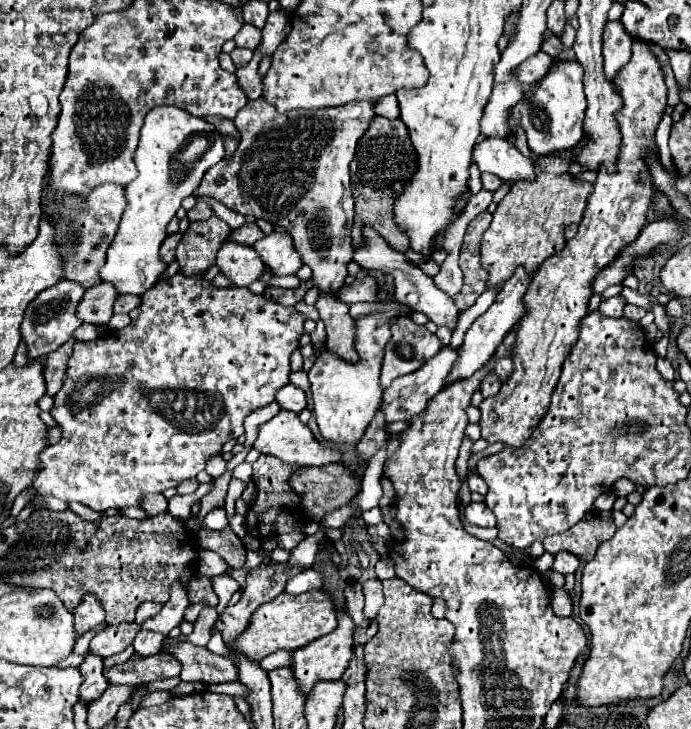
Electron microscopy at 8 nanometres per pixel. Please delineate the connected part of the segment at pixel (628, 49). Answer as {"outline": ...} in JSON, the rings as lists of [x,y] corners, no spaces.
{"outline":[[[608,22],[604,28],[604,74],[608,82],[614,82],[618,72],[630,62],[632,56],[632,38],[624,32],[622,22]]]}

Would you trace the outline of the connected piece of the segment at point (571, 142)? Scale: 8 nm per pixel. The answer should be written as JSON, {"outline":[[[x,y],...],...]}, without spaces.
{"outline":[[[554,62],[546,78],[542,78],[538,90],[534,92],[530,104],[522,100],[518,108],[514,108],[514,116],[510,116],[510,128],[516,132],[522,126],[528,134],[528,146],[538,156],[550,156],[556,152],[568,152],[580,144],[584,138],[582,122],[584,122],[586,98],[582,88],[582,66],[578,62]]]}

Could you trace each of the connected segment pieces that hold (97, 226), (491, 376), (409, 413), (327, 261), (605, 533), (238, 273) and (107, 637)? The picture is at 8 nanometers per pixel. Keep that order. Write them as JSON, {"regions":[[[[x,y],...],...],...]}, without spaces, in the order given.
{"regions":[[[[98,184],[86,196],[64,196],[60,204],[42,204],[42,210],[50,216],[54,226],[54,244],[58,246],[64,262],[64,280],[78,282],[82,288],[96,286],[98,268],[106,260],[106,250],[118,230],[122,212],[126,208],[124,188],[120,184]]],[[[488,372],[488,374],[484,376],[482,384],[480,384],[480,392],[482,392],[482,396],[484,396],[484,398],[488,398],[488,396],[498,394],[500,384],[502,384],[502,382],[500,382],[498,374],[496,374],[496,372]]],[[[444,348],[438,352],[438,356],[434,356],[434,360],[430,360],[430,364],[426,364],[426,368],[420,368],[418,372],[414,372],[410,376],[396,378],[394,384],[384,390],[384,402],[380,404],[380,410],[384,412],[386,422],[410,420],[412,416],[422,412],[422,408],[426,408],[426,404],[436,396],[436,392],[442,390],[444,378],[450,374],[450,366],[454,366],[456,356],[458,356],[458,350]]],[[[264,98],[250,100],[242,112],[234,118],[236,130],[242,140],[232,158],[220,160],[206,176],[202,184],[196,188],[194,196],[206,196],[222,202],[226,208],[254,218],[264,218],[274,226],[282,226],[294,240],[296,252],[302,256],[304,264],[312,268],[312,280],[320,290],[316,310],[320,312],[320,320],[326,324],[326,348],[342,356],[344,360],[354,362],[358,354],[354,352],[354,320],[348,314],[348,306],[338,304],[334,296],[326,296],[326,292],[336,292],[344,286],[344,278],[348,276],[348,262],[352,260],[352,218],[354,218],[354,198],[350,190],[350,170],[348,164],[354,158],[356,142],[362,132],[370,126],[374,118],[372,110],[374,102],[350,102],[334,108],[318,108],[318,110],[294,110],[288,114],[280,114],[272,104]]],[[[592,510],[574,528],[566,530],[558,536],[548,536],[542,542],[542,546],[550,554],[566,550],[584,564],[594,558],[596,548],[604,540],[610,540],[614,536],[614,532],[616,532],[616,524],[612,520],[612,514]]],[[[228,240],[220,247],[216,264],[220,266],[221,273],[232,280],[234,286],[250,286],[266,270],[262,258],[258,252],[254,252],[252,246],[240,246]]],[[[136,622],[118,624],[118,626],[106,626],[102,632],[98,632],[90,640],[88,652],[94,652],[94,654],[98,654],[102,658],[120,654],[132,644],[132,640],[138,634],[138,630],[140,630],[140,626]]]]}

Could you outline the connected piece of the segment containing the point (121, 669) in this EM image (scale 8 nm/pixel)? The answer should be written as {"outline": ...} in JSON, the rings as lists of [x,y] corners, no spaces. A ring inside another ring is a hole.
{"outline":[[[158,652],[154,656],[148,656],[146,660],[126,660],[122,664],[104,668],[102,674],[106,676],[106,682],[110,686],[122,686],[122,684],[134,686],[178,676],[180,670],[182,666],[174,656]]]}

